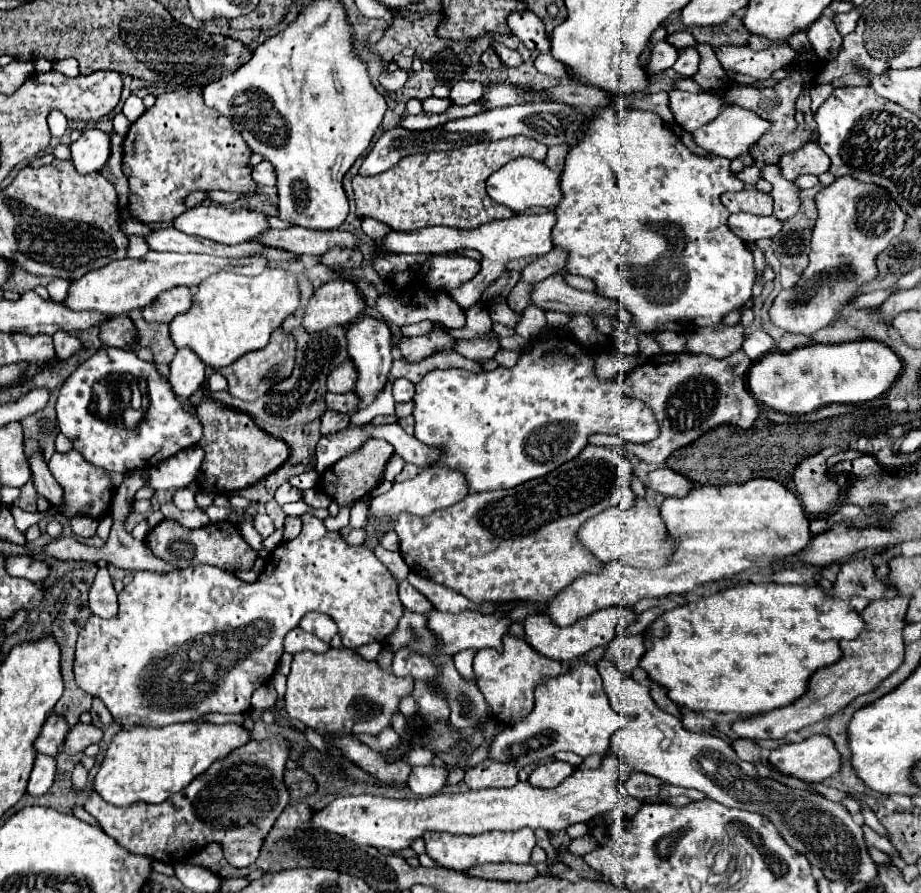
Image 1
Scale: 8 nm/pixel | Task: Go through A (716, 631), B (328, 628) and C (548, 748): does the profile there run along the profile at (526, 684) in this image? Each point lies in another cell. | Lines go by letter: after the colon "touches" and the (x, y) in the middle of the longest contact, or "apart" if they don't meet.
A: apart
B: apart
C: touches (533, 695)

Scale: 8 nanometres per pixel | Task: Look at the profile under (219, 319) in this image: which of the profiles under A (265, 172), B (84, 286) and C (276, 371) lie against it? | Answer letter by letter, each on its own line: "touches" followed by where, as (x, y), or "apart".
A: apart
B: touches (232, 272)
C: touches (248, 352)

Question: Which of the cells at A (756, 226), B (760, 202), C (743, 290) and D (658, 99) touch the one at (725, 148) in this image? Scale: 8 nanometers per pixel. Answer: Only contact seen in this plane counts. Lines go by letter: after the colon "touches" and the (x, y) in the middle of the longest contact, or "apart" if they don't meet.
A: apart
B: apart
C: touches (718, 156)
D: apart

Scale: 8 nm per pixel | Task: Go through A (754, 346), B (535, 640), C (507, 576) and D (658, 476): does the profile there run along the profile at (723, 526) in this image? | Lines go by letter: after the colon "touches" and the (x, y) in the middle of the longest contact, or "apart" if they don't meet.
A: apart
B: touches (585, 616)
C: touches (575, 580)
D: touches (682, 496)

